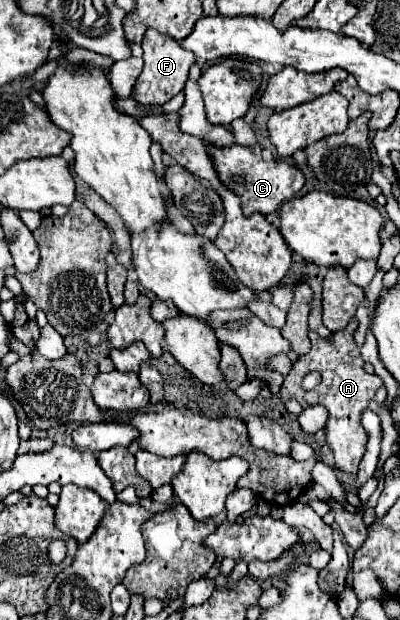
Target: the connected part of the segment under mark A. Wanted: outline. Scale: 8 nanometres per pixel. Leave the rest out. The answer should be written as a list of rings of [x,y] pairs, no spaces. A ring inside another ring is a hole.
[[[352,317],[344,329],[332,333],[330,337],[318,337],[314,331],[310,331],[312,349],[306,355],[298,355],[298,361],[292,363],[292,369],[282,385],[284,399],[292,397],[300,405],[318,403],[328,409],[330,419],[326,423],[326,435],[328,435],[328,445],[334,451],[336,467],[352,475],[356,475],[358,471],[358,465],[362,461],[362,455],[366,451],[366,441],[368,441],[368,435],[360,423],[362,411],[368,407],[374,393],[382,387],[382,379],[378,375],[370,375],[362,369],[364,361],[360,357],[358,345],[354,343],[356,329],[358,329],[358,319]],[[310,371],[318,371],[322,375],[322,383],[312,391],[304,391],[302,379]]]

